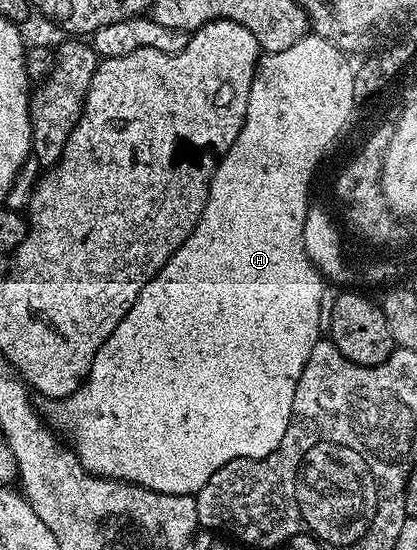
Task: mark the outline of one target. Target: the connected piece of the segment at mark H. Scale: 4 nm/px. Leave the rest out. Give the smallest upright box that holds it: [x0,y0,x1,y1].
[48,32,356,496]

